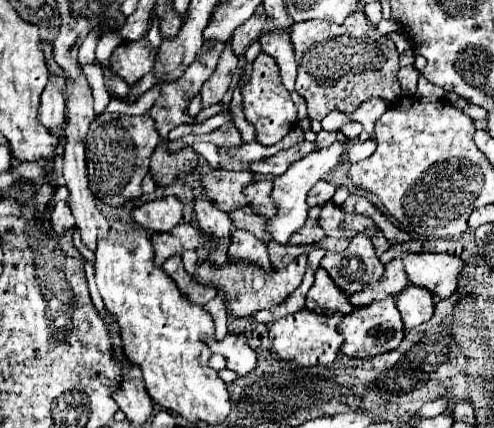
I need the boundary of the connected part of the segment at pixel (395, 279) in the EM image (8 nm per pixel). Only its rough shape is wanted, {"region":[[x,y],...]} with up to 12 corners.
{"region":[[402,260],[384,268],[382,280],[350,298],[354,308],[396,296],[406,288]]}

